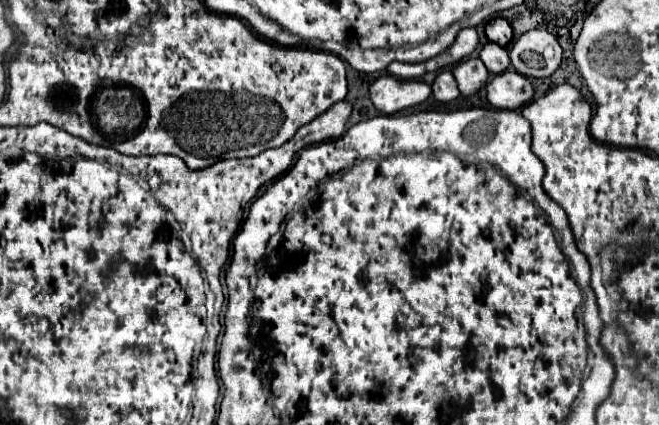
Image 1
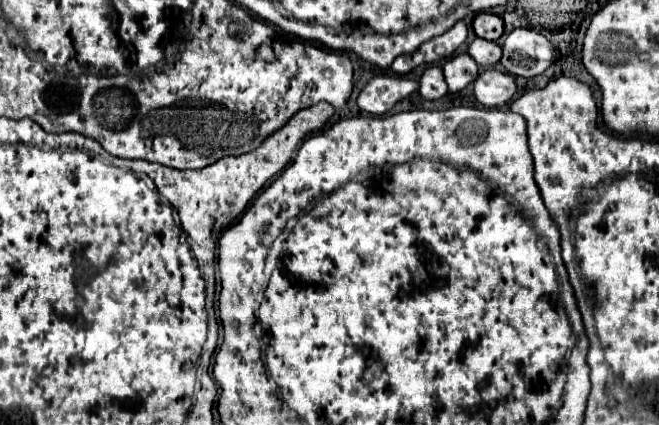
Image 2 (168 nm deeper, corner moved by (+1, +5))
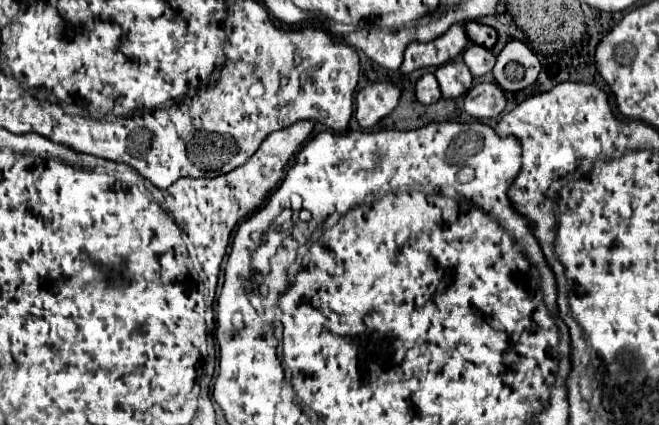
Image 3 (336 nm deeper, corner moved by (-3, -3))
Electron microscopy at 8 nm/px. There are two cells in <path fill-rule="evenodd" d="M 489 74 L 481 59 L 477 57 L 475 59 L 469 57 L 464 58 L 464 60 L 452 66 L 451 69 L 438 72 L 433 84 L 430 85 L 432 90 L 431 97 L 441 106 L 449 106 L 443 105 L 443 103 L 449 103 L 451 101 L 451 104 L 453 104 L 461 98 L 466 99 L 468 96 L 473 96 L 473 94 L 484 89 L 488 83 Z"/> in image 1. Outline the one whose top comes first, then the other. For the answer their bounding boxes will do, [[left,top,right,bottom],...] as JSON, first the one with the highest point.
[[451,58,489,99],[430,69,461,106]]

